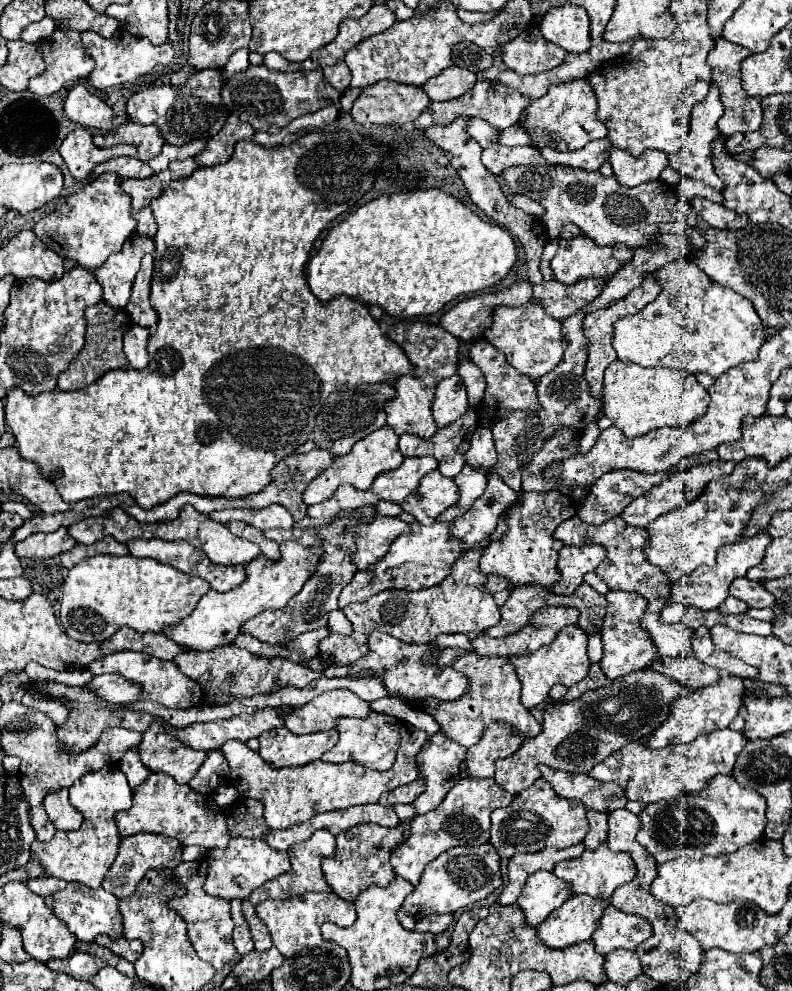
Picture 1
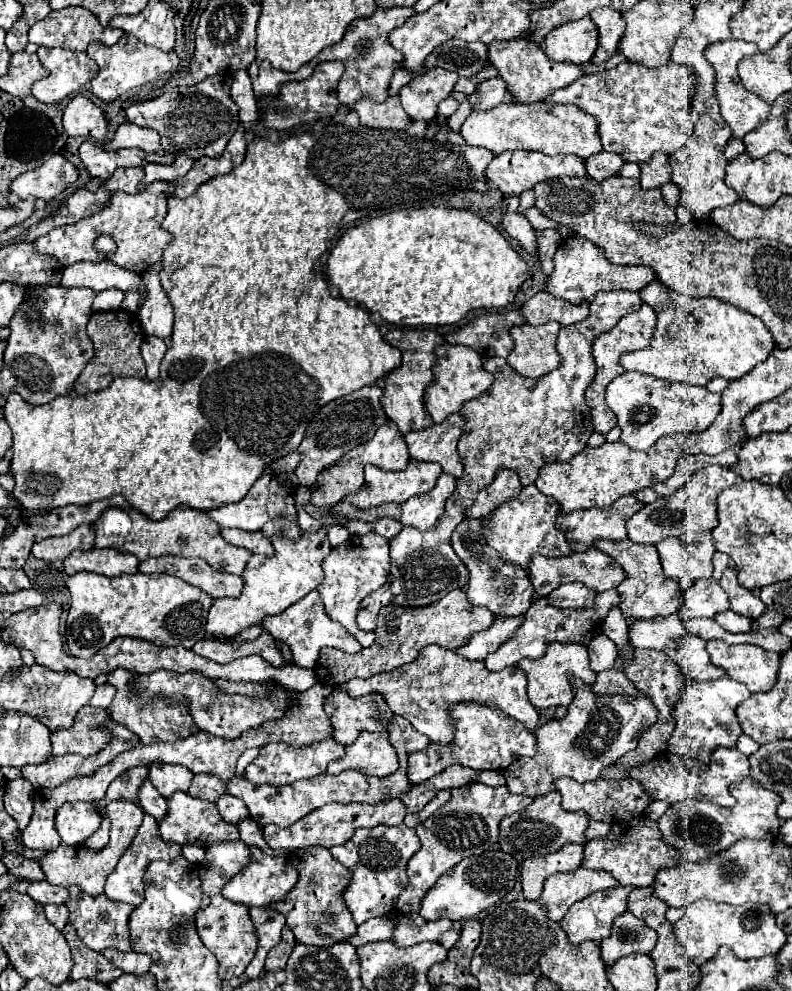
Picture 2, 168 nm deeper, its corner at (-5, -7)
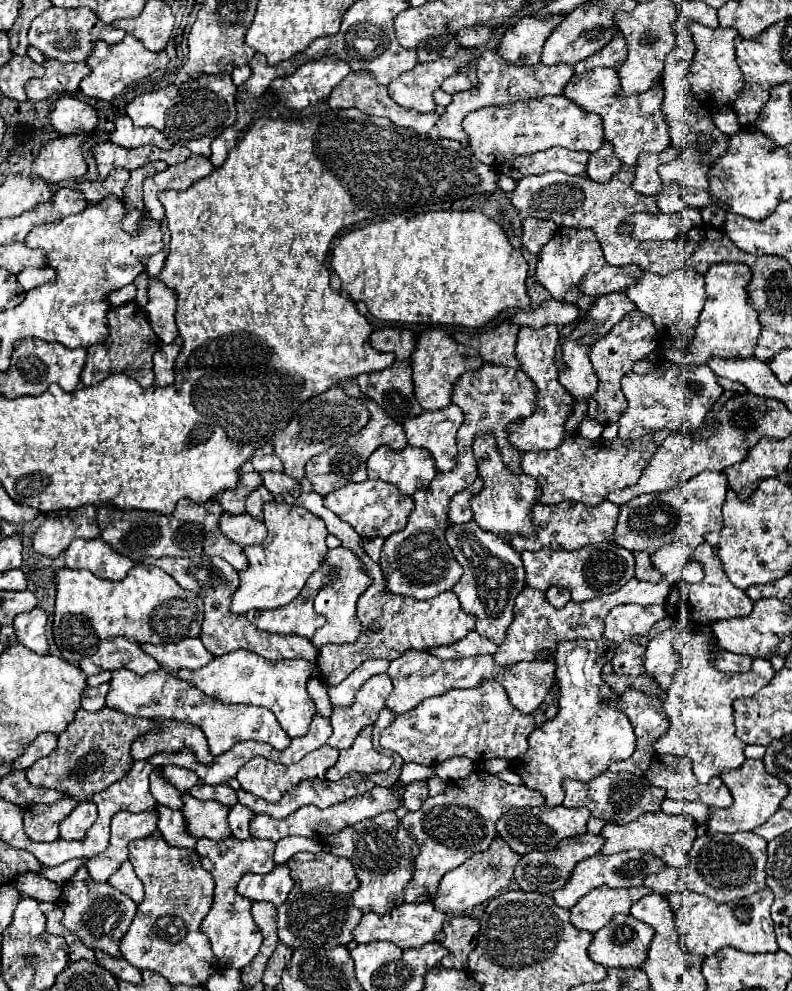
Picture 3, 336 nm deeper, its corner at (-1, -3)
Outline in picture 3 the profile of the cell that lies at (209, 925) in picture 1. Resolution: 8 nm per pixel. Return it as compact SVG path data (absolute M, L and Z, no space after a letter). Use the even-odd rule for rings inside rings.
M228 837L228 839L198 839L196 853L200 857L200 865L214 877L216 889L214 889L214 901L212 909L206 915L206 919L200 925L200 931L210 939L212 951L218 957L218 965L222 969L244 969L254 955L258 953L262 945L262 933L256 927L250 907L252 901L236 893L236 883L244 873L250 873L250 869L262 869L262 873L268 873L274 867L274 843L268 839L256 839L250 837L248 841Z

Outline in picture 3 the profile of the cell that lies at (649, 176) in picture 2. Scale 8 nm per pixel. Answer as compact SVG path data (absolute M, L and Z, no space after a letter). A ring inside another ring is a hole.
M668 147L662 153L642 153L638 163L636 163L634 189L644 193L644 195L658 197L658 193L662 193L662 181L656 173L656 167L662 163L668 163L674 157L676 157L676 151L672 147Z

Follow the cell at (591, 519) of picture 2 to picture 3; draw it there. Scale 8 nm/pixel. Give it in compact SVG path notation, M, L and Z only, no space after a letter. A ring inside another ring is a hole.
M562 501L558 505L542 505L534 507L534 523L538 525L536 539L508 539L508 543L516 551L526 549L556 549L556 551L574 551L582 549L584 545L596 545L596 543L612 543L614 541L614 527L618 523L618 505L612 501L604 501L596 507L586 507L582 503L574 501Z

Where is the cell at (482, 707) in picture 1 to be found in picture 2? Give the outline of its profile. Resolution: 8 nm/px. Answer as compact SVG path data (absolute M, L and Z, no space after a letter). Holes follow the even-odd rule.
M428 645L420 651L418 659L396 667L388 673L378 673L368 679L350 679L342 683L338 689L348 691L352 697L362 697L366 693L384 693L384 699L394 715L400 715L412 723L412 727L426 735L434 743L450 743L454 735L454 727L450 725L448 709L458 701L476 701L502 709L506 715L524 723L530 731L536 731L540 715L538 709L530 703L526 695L526 673L516 665L506 667L498 673L486 669L484 661L468 661L454 651L442 649L438 645Z

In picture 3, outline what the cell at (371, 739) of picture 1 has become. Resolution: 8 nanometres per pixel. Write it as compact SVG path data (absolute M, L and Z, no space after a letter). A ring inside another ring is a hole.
M364 727L352 747L340 751L340 759L326 771L328 781L338 781L350 771L358 773L378 773L392 765L392 757L378 753L372 747L372 727Z

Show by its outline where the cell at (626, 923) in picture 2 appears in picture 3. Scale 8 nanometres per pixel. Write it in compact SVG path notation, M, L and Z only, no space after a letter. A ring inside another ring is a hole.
M618 913L594 935L588 955L606 967L638 967L646 959L654 929L632 915Z

